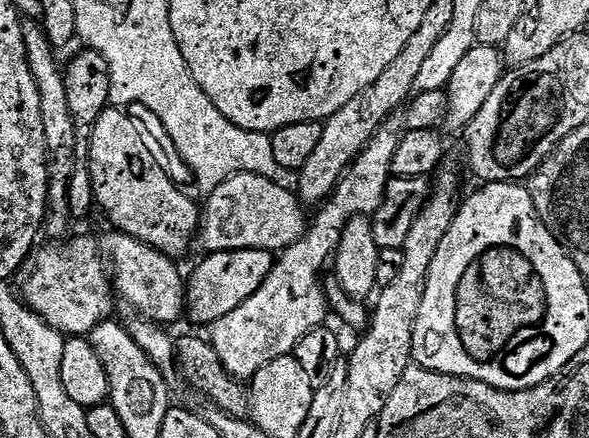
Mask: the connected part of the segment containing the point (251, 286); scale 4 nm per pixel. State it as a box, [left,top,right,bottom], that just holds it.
[185,249,276,328]

